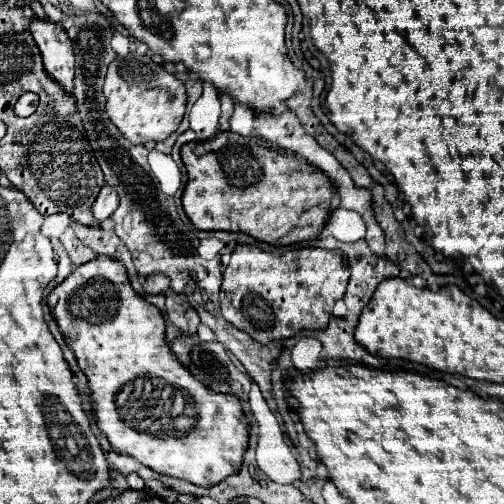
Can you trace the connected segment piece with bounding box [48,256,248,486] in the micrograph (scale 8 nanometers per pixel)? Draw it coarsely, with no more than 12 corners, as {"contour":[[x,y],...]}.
{"contour":[[98,256],[48,306],[114,452],[214,486],[240,400],[174,358],[160,310]]}

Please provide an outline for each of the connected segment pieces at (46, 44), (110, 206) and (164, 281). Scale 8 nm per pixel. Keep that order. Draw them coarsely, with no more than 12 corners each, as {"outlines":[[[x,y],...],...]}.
{"outlines":[[[32,18],[46,72],[72,92],[74,48],[66,30]],[[104,186],[92,206],[94,218],[104,222],[118,208],[118,194]],[[164,274],[145,278],[144,291],[161,294],[170,287]]]}

